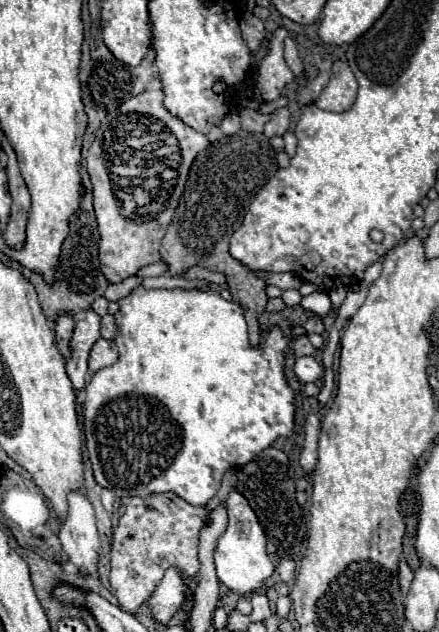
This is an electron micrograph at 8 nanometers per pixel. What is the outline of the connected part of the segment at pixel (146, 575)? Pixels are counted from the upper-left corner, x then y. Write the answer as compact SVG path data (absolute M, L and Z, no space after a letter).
M153 493L147 497L131 497L125 505L123 515L119 517L119 523L115 527L113 543L111 543L111 573L109 581L115 591L115 597L119 599L119 605L123 611L135 613L139 605L145 603L145 595L153 591L153 587L161 581L161 575L169 567L181 567L185 575L189 575L193 581L199 581L199 559L197 559L197 545L199 545L199 529L207 521L207 507L193 507L185 499L181 499L175 493Z

